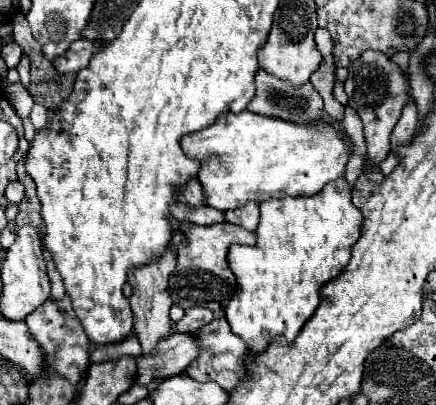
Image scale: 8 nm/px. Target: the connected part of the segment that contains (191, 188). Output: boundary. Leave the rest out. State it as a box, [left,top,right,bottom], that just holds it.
[178,178,205,208]

